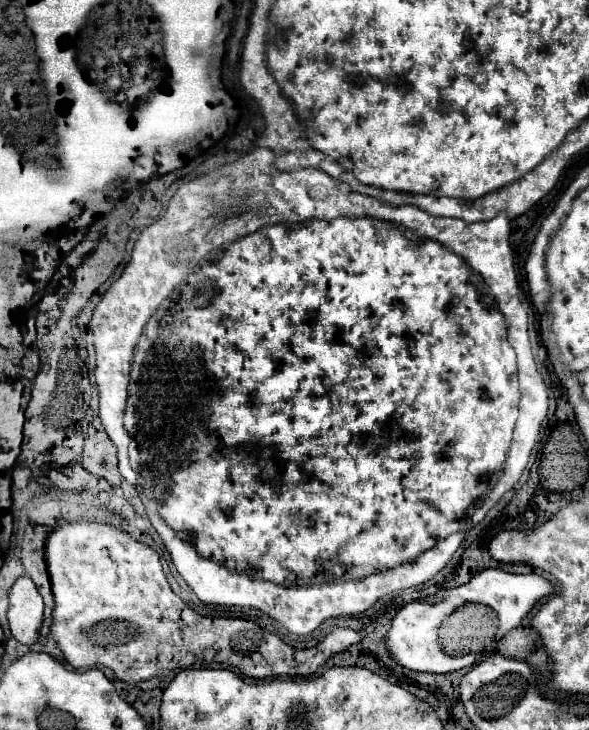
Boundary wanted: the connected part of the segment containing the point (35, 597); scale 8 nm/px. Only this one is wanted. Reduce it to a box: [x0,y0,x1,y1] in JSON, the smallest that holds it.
[9,576,43,644]

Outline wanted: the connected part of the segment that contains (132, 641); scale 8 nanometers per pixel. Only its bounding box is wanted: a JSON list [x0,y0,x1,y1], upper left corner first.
[45,520,361,690]

